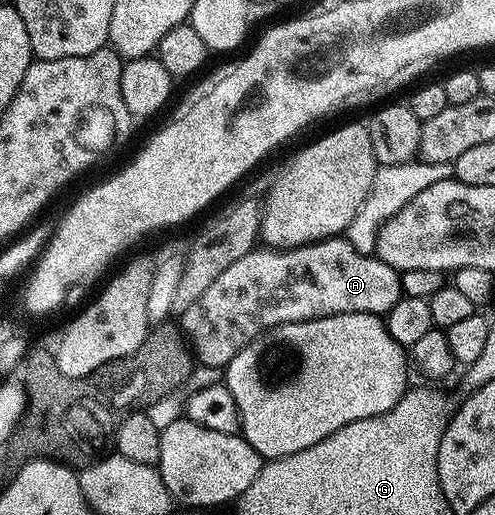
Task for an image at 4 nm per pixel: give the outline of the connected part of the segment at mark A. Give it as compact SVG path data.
M340 236L329 240L319 240L317 244L303 244L297 248L269 248L257 246L242 254L238 262L226 266L198 302L191 304L179 317L179 324L192 350L192 355L201 365L225 369L228 363L256 336L261 336L279 324L306 322L338 314L374 314L387 317L390 310L402 299L404 291L400 285L400 273L391 268L380 257L359 253L352 248L350 241Z

